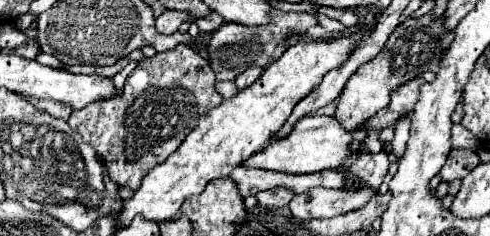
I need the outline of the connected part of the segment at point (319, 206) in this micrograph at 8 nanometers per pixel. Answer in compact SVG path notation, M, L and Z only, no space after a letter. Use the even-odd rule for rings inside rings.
M311 188L305 194L297 194L289 202L289 210L297 220L313 220L313 218L333 218L337 214L345 214L349 210L361 208L375 192L371 188L363 188L357 192L345 190L327 190L327 188Z

